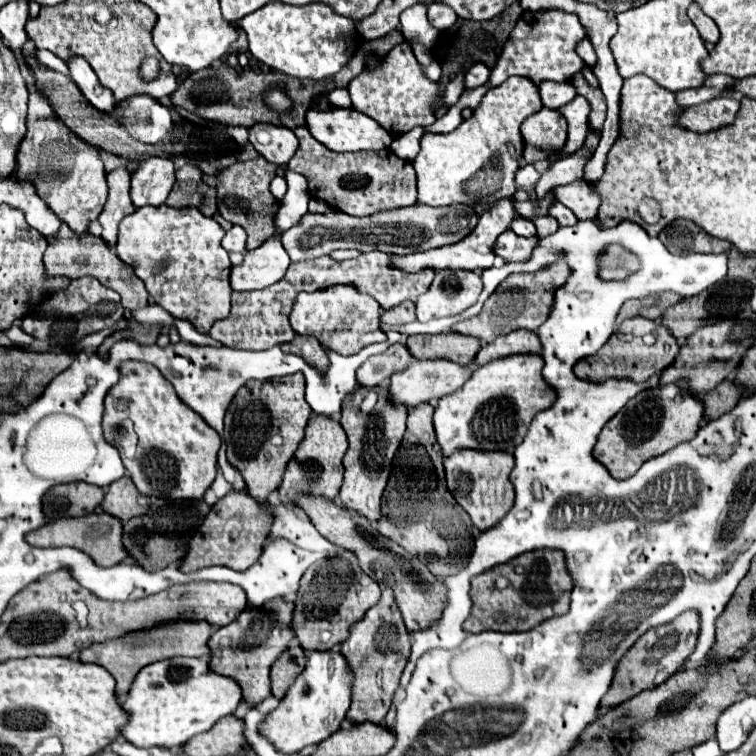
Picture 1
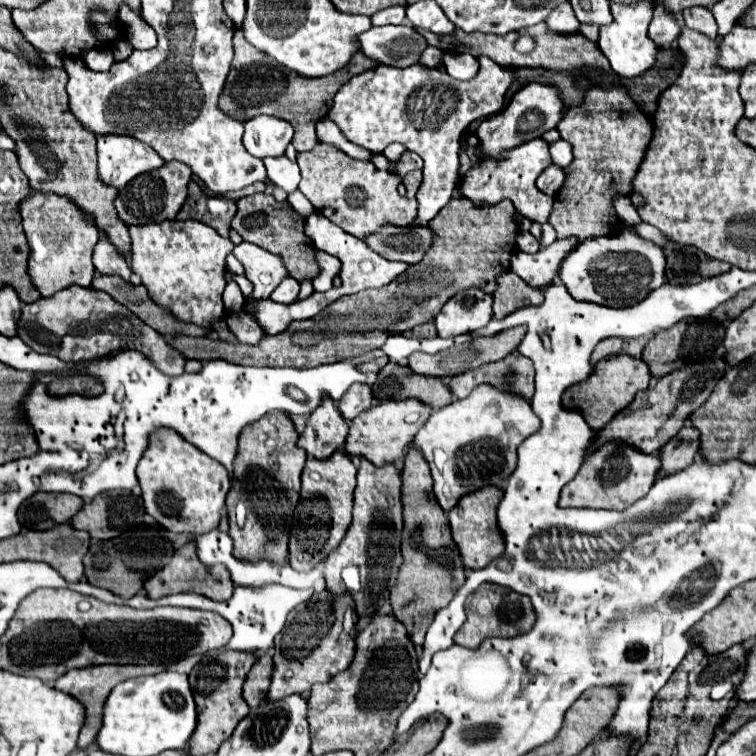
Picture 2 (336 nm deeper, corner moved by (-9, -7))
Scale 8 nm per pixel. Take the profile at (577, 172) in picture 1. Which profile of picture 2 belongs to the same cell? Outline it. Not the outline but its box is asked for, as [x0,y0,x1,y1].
[516,231,541,254]

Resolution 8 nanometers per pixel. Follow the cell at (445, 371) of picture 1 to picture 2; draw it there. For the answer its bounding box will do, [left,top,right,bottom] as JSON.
[343,400,431,466]

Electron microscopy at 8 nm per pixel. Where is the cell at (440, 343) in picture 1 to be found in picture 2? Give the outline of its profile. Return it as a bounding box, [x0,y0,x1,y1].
[373,362,451,410]

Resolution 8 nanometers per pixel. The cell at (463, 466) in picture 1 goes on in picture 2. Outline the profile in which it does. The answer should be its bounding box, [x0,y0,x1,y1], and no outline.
[449,488,505,570]

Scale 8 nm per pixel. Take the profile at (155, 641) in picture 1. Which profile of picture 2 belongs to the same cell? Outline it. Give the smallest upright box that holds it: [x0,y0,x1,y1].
[55,664,165,748]

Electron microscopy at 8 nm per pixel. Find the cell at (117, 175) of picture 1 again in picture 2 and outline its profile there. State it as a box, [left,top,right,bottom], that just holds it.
[93,236,131,282]

